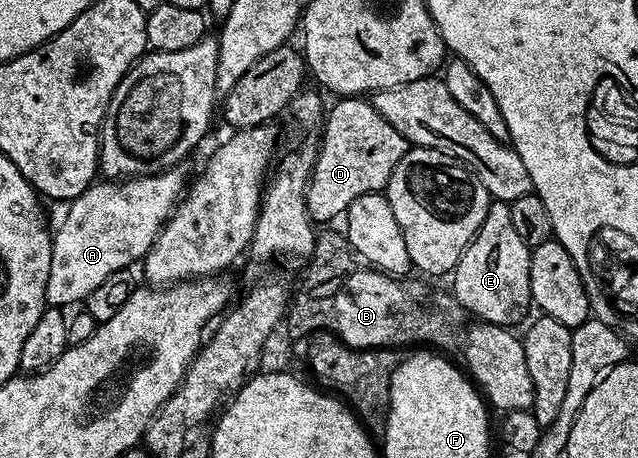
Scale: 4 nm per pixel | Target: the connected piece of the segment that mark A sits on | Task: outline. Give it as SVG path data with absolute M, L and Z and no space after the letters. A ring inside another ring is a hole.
M184 164L172 166L160 174L146 174L142 178L100 180L89 186L86 192L71 199L69 206L72 207L65 212L60 227L57 230L55 227L52 234L50 276L46 280L45 303L52 308L75 307L83 303L112 273L129 269L133 265L131 262L139 263L185 193L186 183L189 181L186 167Z

